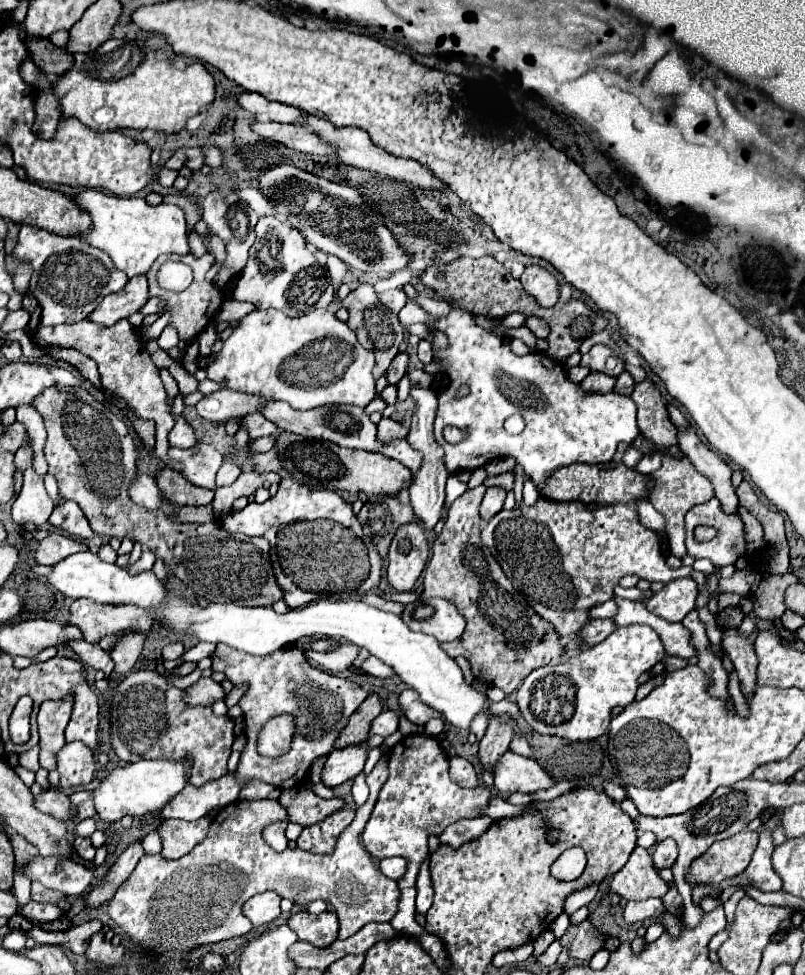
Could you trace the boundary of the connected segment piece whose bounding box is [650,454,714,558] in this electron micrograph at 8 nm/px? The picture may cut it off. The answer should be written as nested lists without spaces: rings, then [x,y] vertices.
[[[664,454],[664,460],[662,460],[662,468],[656,470],[652,474],[656,486],[654,490],[650,492],[650,502],[654,504],[654,508],[658,512],[662,512],[666,516],[666,522],[668,522],[668,542],[670,542],[670,552],[672,556],[676,558],[684,558],[686,556],[686,546],[684,546],[684,514],[696,506],[696,504],[702,504],[702,502],[708,502],[710,498],[714,498],[714,486],[710,484],[710,480],[706,476],[702,476],[692,464],[688,458],[682,458],[682,460],[676,460],[676,458],[670,458],[668,454]]]

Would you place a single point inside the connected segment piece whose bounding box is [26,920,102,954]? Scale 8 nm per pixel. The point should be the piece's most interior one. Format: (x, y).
(76, 939)

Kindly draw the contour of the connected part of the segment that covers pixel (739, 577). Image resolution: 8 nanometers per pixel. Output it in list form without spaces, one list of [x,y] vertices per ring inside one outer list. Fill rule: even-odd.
[[[738,570],[732,578],[720,578],[718,594],[724,594],[724,592],[734,592],[734,594],[740,594],[740,596],[748,596],[752,592],[752,588],[748,584],[746,572]]]

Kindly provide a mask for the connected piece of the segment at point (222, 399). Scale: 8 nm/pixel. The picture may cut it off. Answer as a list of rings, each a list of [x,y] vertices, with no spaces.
[[[218,390],[214,394],[204,396],[198,404],[196,410],[204,420],[212,422],[226,422],[226,420],[236,420],[246,414],[258,412],[268,400],[262,396],[246,394],[246,392],[234,392],[234,390]]]

